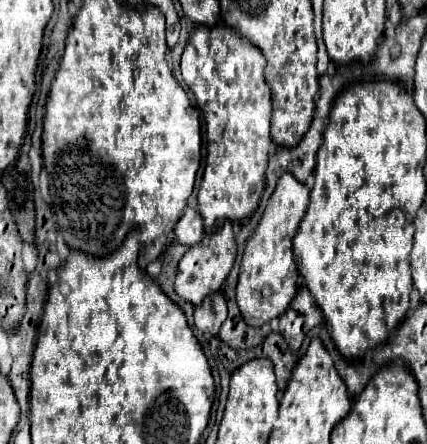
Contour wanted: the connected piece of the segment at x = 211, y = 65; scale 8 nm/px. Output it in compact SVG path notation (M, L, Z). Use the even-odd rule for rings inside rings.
M197 26L195 32L189 38L189 44L185 46L183 58L181 58L181 74L185 84L195 94L195 100L199 108L203 110L205 118L205 134L207 134L207 164L203 172L203 182L199 188L199 212L205 222L205 232L215 234L225 220L239 222L249 218L257 206L263 192L263 180L267 170L267 158L269 158L269 120L271 120L271 90L265 82L265 58L247 40L241 40L241 36L225 26Z

